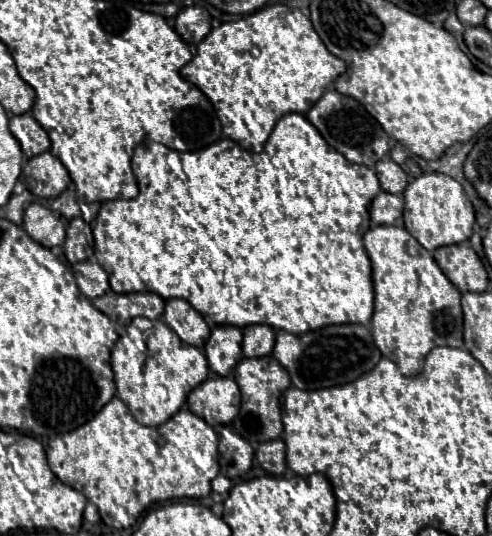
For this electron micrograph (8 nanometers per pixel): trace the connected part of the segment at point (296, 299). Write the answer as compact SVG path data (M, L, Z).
M300 113L284 115L272 135L268 137L262 153L250 153L242 149L232 139L216 141L214 145L196 151L196 153L178 153L168 149L156 141L144 141L136 147L132 155L132 169L138 179L140 193L136 199L114 199L102 203L102 209L93 226L94 252L98 263L108 273L109 284L116 293L156 293L164 299L186 299L198 313L202 313L210 325L234 325L246 327L250 323L264 323L274 329L284 329L294 335L302 335L306 331L314 331L326 325L342 325L342 323L360 323L370 325L374 313L374 285L372 285L372 265L370 257L364 249L362 235L370 227L370 203L380 191L378 177L366 165L356 165L346 161L338 151L334 151L318 133L318 129Z

